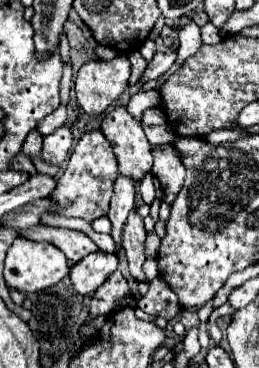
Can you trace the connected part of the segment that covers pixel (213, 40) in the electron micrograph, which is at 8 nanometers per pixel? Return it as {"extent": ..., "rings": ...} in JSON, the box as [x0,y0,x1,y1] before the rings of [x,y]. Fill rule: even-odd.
{"extent":[201,22,223,45],"rings":[[[210,22],[201,27],[201,38],[202,42],[208,45],[214,45],[223,39],[219,29]]]}

